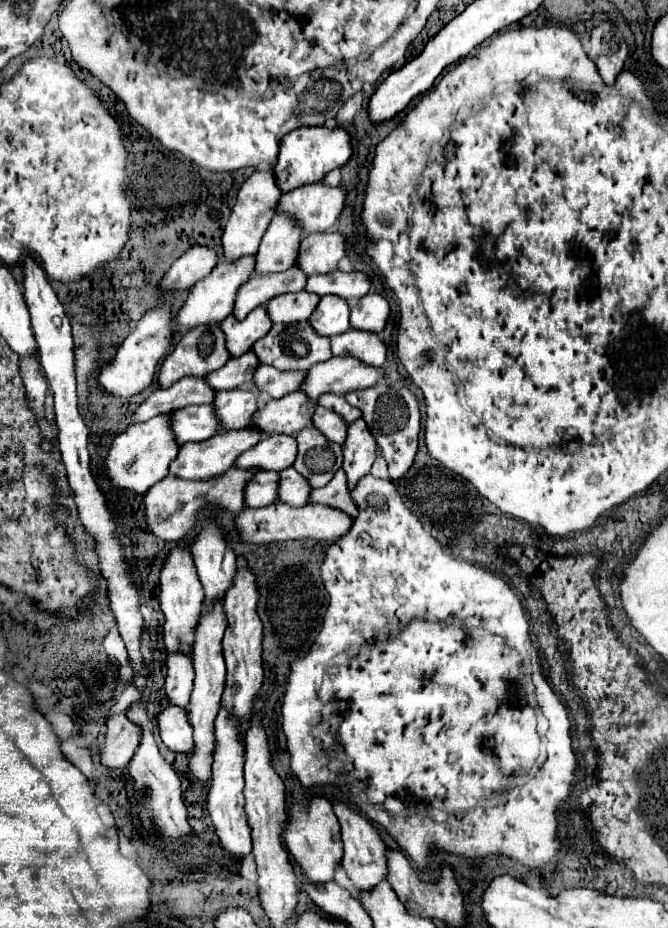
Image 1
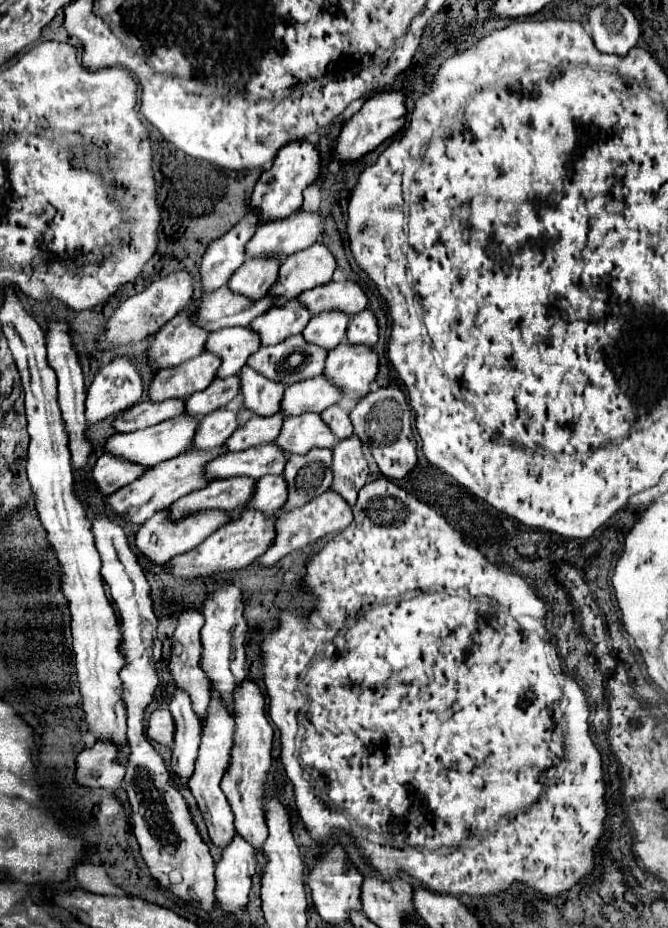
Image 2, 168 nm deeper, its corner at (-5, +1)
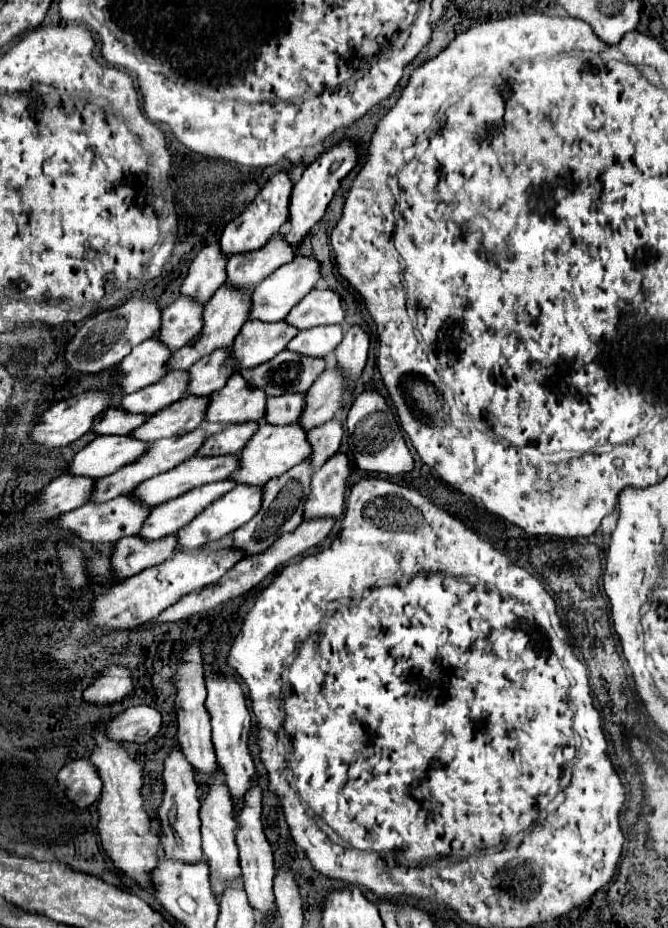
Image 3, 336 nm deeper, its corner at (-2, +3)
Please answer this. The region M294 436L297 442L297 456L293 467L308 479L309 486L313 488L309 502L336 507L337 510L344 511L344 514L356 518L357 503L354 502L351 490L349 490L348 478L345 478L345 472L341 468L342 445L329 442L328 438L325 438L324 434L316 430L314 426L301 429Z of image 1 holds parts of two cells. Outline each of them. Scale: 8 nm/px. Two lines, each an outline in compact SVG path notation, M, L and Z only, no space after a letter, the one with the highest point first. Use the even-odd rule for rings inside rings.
M306 427L294 435L297 442L297 456L294 469L308 479L315 489L328 484L342 462L342 445L329 442L316 427Z
M343 468L336 471L334 477L324 487L312 490L310 503L319 503L322 506L336 507L337 510L344 511L344 514L356 518L358 514L357 503L349 490L348 478L345 478Z

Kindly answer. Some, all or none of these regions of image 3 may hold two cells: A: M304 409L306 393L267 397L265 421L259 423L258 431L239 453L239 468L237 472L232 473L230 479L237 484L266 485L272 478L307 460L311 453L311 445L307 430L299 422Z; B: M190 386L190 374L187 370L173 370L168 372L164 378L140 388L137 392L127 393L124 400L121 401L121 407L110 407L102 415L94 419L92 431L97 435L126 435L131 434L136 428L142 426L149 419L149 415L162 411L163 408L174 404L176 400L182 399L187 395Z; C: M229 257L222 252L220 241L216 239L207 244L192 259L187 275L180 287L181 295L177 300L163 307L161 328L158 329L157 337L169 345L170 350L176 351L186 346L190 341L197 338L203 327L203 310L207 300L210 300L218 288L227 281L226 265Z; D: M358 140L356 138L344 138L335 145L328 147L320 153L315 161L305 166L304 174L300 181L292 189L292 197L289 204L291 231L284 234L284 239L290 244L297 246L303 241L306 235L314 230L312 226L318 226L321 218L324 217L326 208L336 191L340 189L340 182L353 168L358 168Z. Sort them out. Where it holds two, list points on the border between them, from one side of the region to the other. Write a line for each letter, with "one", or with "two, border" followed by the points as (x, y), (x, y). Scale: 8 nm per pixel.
A: two, border (265, 421), (279, 424), (298, 421)
B: two, border (121, 406), (125, 411), (148, 415)
C: two, border (180, 295), (197, 299), (204, 304)
D: one

